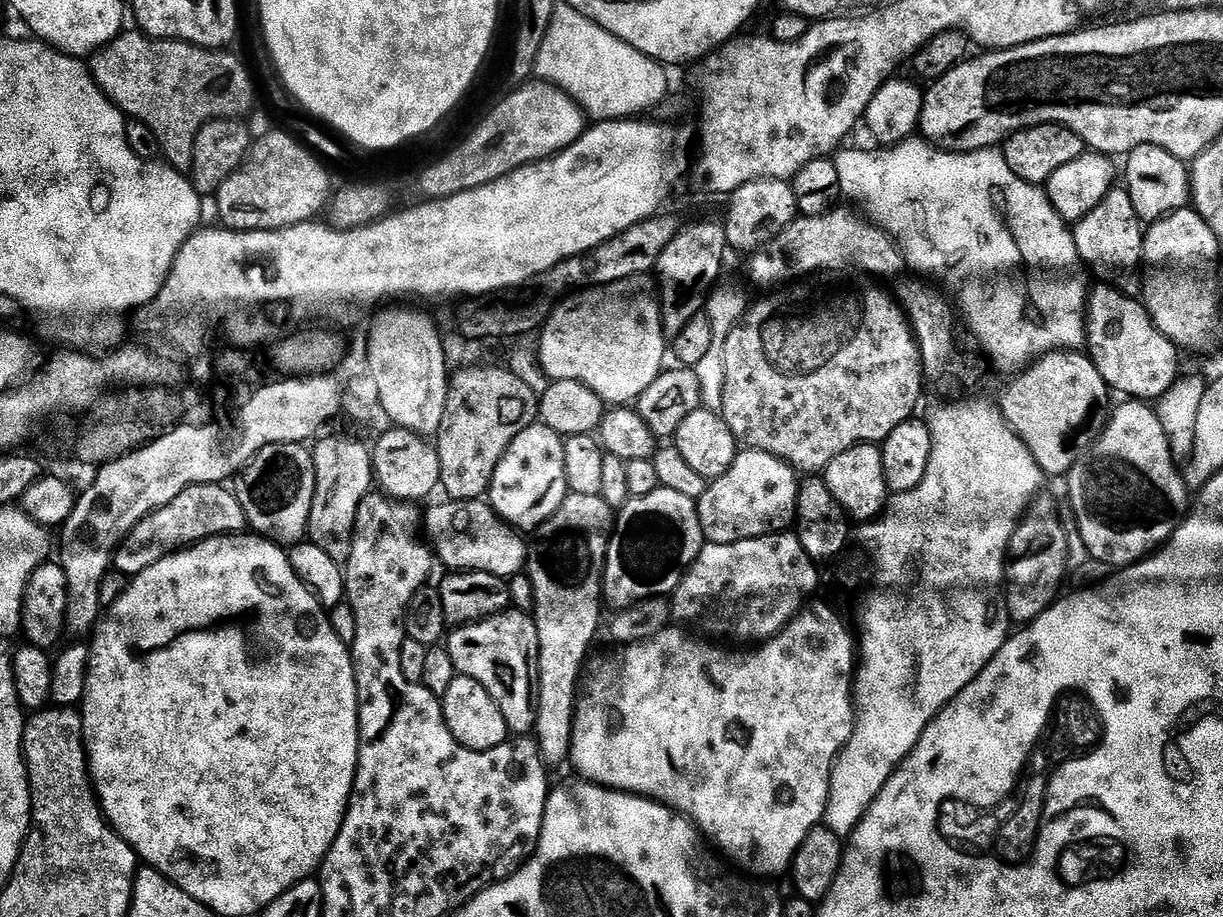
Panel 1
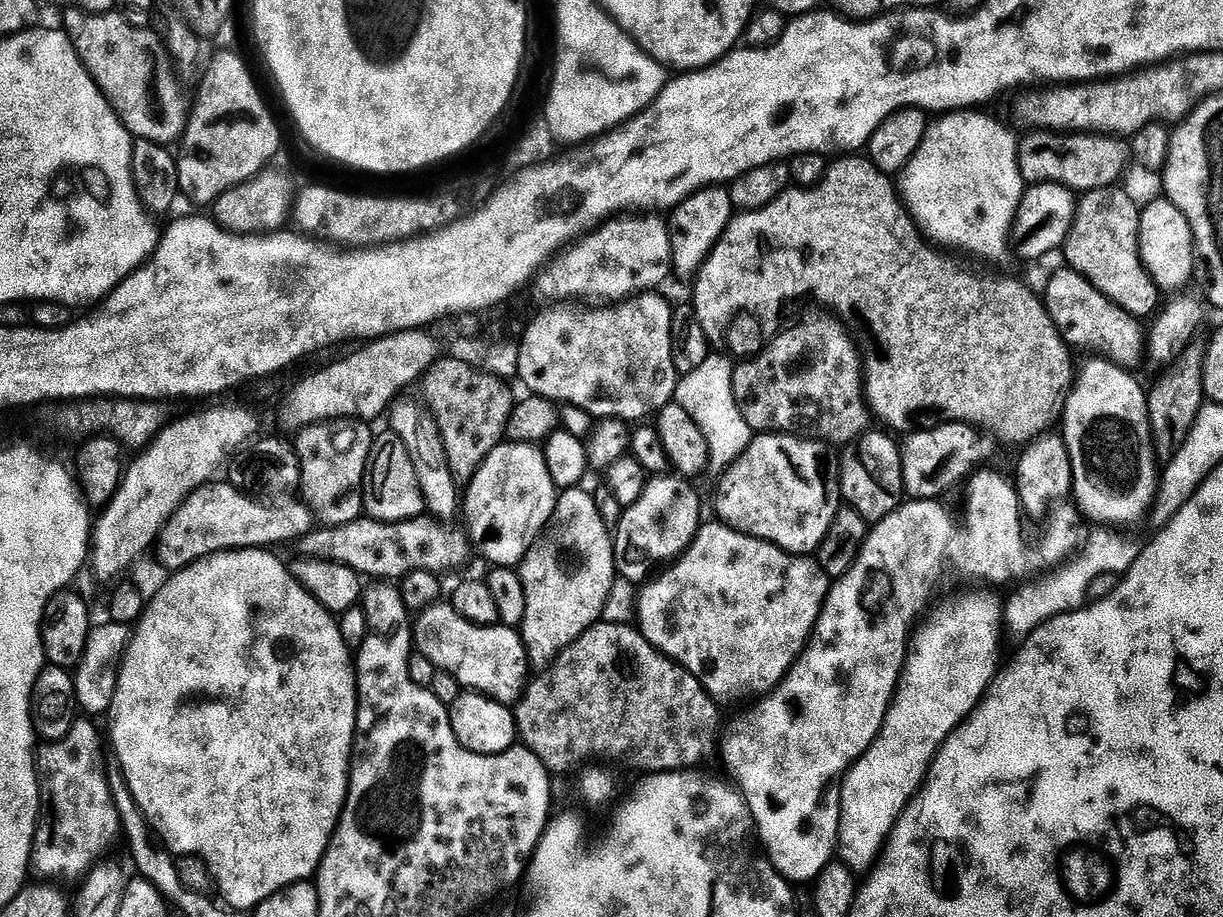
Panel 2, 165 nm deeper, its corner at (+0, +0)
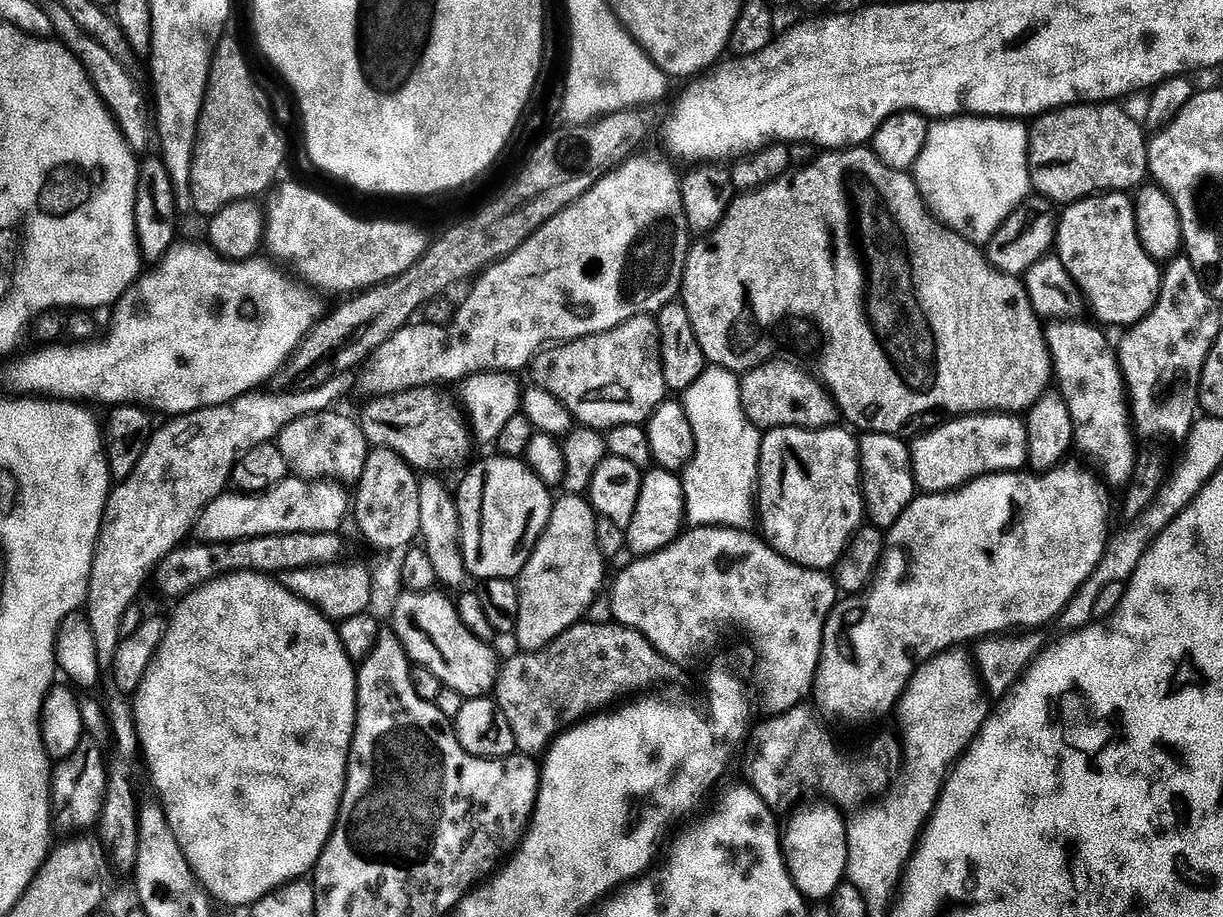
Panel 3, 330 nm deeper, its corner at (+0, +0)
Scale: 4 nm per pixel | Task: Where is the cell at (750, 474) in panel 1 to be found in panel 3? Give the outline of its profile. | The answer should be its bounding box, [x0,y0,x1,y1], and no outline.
[758,426,866,570]

